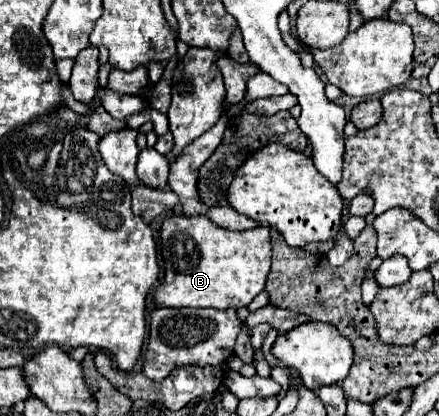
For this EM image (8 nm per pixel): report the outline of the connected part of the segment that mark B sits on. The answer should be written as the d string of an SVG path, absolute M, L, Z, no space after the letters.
M170 216L160 228L160 254L164 278L154 290L158 306L196 306L196 308L244 308L262 290L270 272L272 246L270 228L230 232L216 228L206 216Z

